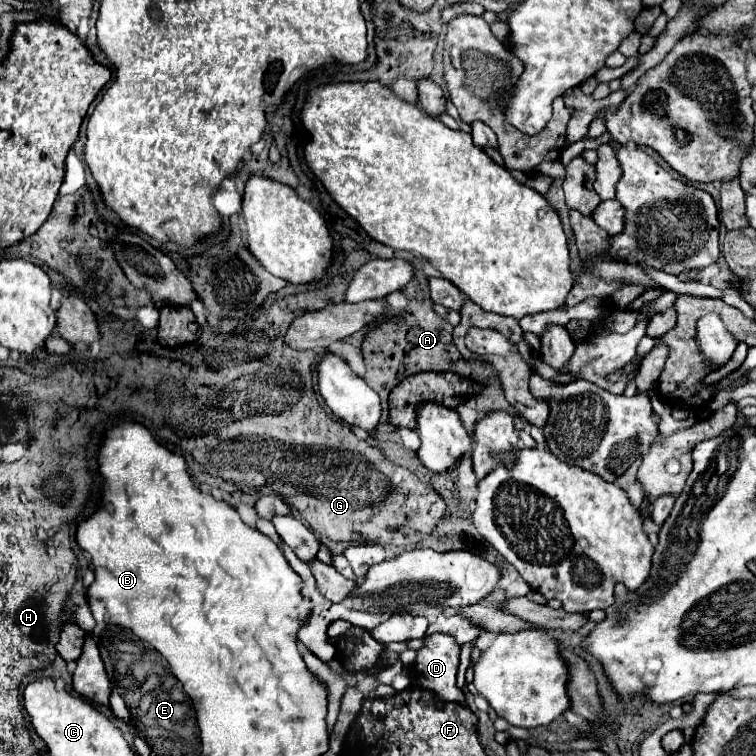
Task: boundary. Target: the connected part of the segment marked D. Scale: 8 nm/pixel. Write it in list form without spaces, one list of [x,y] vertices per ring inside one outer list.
[[[429,635],[425,645],[417,649],[413,669],[419,687],[433,691],[443,701],[465,705],[465,695],[457,687],[459,651],[461,649],[451,635]]]

